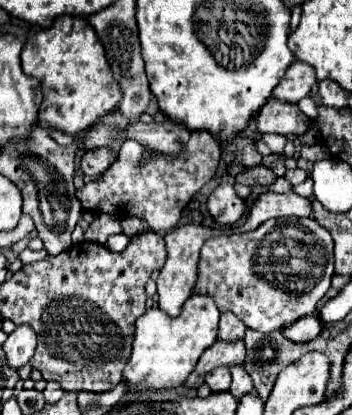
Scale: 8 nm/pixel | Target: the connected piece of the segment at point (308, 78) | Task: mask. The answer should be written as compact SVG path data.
M295 60L287 68L281 82L275 86L273 96L279 98L279 100L287 100L287 102L295 104L295 102L299 102L301 98L305 98L311 92L315 82L317 82L317 78L315 78L313 68L309 64L305 64L305 62Z

